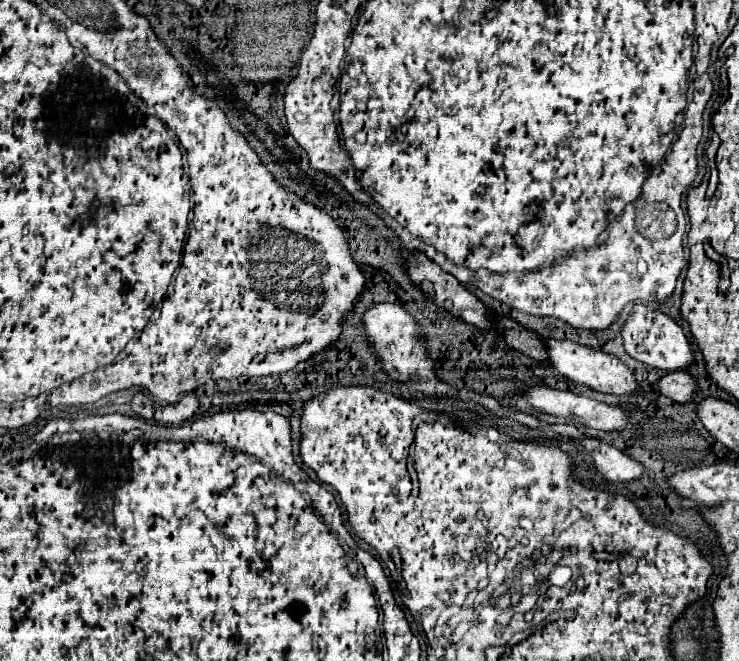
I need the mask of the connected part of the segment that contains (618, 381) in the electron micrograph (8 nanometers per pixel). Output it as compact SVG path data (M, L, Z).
M544 339L544 345L548 347L548 365L556 373L568 377L574 383L582 383L582 385L586 385L594 391L612 393L612 395L628 395L632 391L640 391L632 371L616 355L598 351L598 349L588 347L588 345L580 345L580 343L574 343L574 341Z

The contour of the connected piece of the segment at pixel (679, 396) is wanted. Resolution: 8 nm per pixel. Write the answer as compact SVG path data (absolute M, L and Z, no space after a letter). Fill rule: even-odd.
M676 371L676 373L668 373L660 377L656 381L656 387L660 395L676 403L686 403L686 401L692 401L692 395L696 391L696 381L686 371Z

